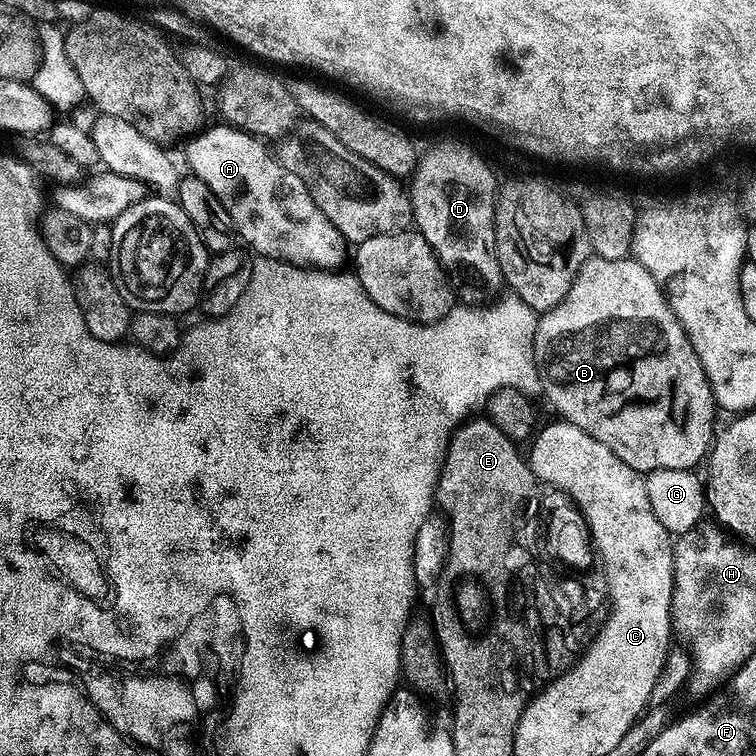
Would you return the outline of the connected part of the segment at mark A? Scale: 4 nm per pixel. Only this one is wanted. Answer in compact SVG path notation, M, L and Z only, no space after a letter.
M227 122L219 123L213 128L208 126L196 132L185 143L189 144L184 148L184 156L188 159L187 171L206 182L228 211L235 235L240 235L256 251L257 257L281 260L287 264L296 264L299 268L339 269L343 265L340 263L344 260L346 249L344 236L314 206L314 198L310 198L302 178L298 178L298 174L290 171L273 153L272 157L257 137Z

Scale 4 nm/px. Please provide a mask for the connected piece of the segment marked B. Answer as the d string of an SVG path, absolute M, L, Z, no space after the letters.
M593 254L584 265L581 263L566 298L562 298L562 302L558 302L558 306L554 306L549 312L539 313L532 339L532 357L540 375L543 399L548 399L556 407L555 415L559 419L586 430L586 434L598 438L602 446L610 446L610 450L614 450L614 454L618 454L618 458L622 458L622 462L626 462L626 466L630 466L634 471L647 474L656 470L682 470L684 468L692 470L697 467L695 464L700 459L701 463L709 455L714 443L712 427L716 424L718 409L716 400L708 388L706 370L700 364L698 354L692 349L686 330L678 322L674 310L669 306L660 283L650 274L650 270L646 270L646 266L642 266L634 258L611 260L605 256Z

